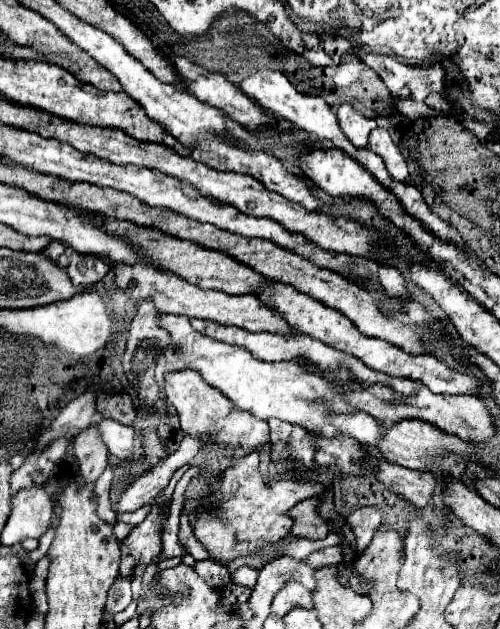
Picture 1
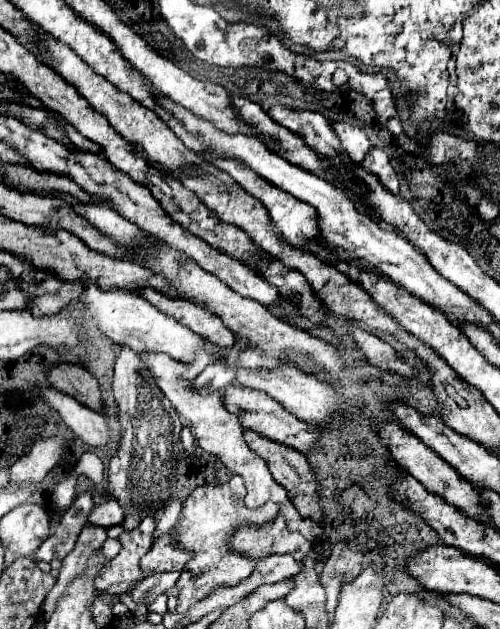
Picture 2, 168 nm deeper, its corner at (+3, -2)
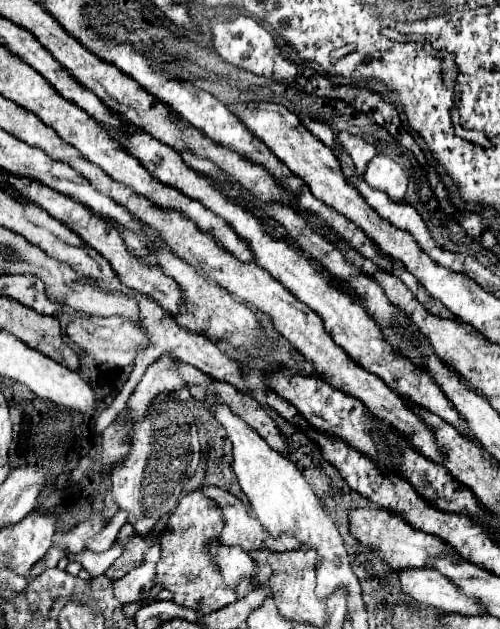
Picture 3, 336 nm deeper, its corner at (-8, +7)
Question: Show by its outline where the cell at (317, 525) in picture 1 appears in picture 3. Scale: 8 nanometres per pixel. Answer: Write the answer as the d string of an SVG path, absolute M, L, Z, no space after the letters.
M202 487L206 497L212 497L212 501L216 501L220 505L220 509L224 511L224 533L220 537L222 545L228 547L242 547L246 553L250 551L258 551L258 549L272 549L272 551L292 551L292 549L302 549L304 545L298 541L296 535L292 533L280 533L280 535L272 535L268 533L266 527L260 525L258 519L254 519L246 505L234 497L232 493L218 489L218 487Z

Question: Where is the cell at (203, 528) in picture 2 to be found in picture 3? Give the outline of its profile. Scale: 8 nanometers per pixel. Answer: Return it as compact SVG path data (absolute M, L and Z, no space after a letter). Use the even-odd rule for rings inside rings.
M196 489L194 493L188 493L180 501L178 509L170 515L168 527L160 539L162 557L156 565L154 581L162 583L168 591L174 593L174 603L210 613L210 611L216 611L218 607L224 607L236 601L236 591L224 585L222 573L210 555L210 545L212 541L220 539L222 529L224 529L222 509L212 499L208 499L204 493L200 493L200 489ZM188 575L196 577L194 583L184 583L184 577Z

